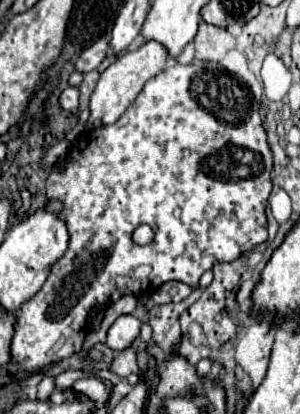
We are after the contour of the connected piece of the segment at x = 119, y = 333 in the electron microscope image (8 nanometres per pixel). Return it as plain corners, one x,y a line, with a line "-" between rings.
123,315
107,331
107,343
105,345
109,349
115,349
121,353
133,345
133,341
139,337
139,333
141,333
141,321
135,319
133,315

